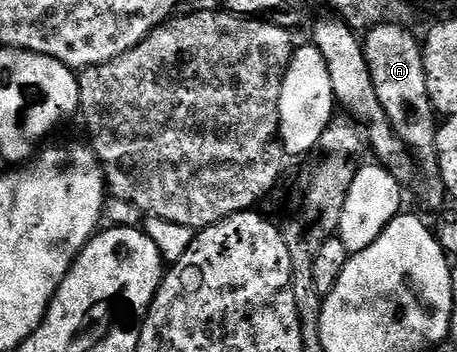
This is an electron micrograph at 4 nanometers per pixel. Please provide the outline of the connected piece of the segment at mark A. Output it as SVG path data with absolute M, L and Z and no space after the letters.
M381 23L363 35L365 60L375 85L377 100L383 105L393 132L414 156L432 156L437 150L439 116L428 93L425 53L419 39L399 23Z

